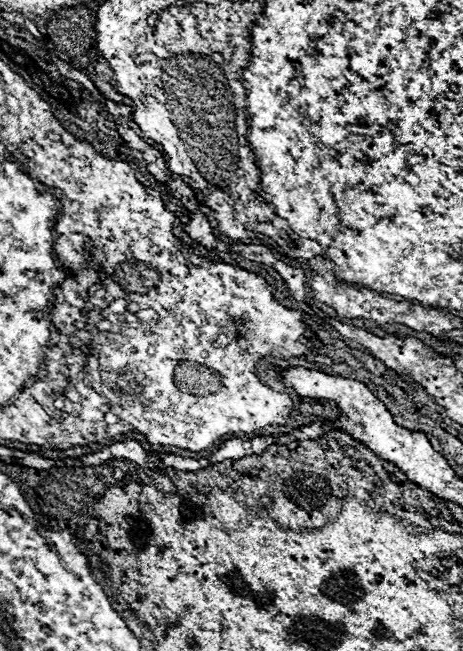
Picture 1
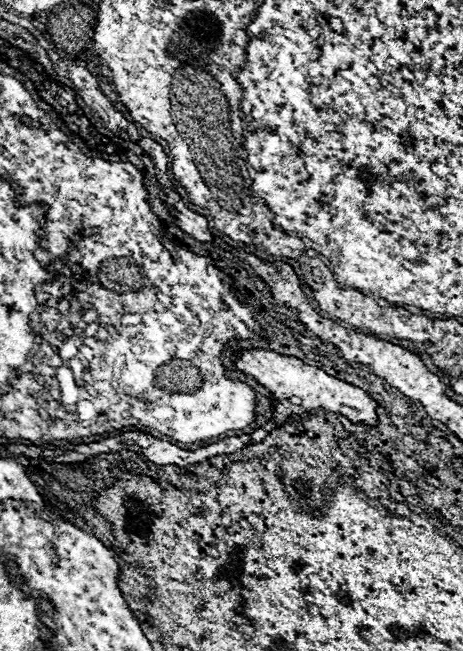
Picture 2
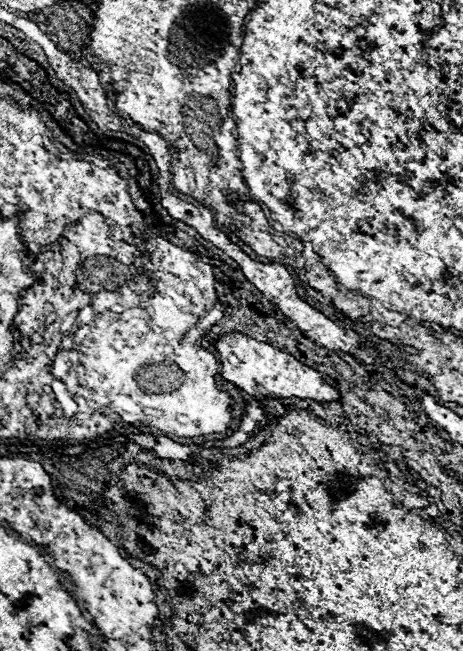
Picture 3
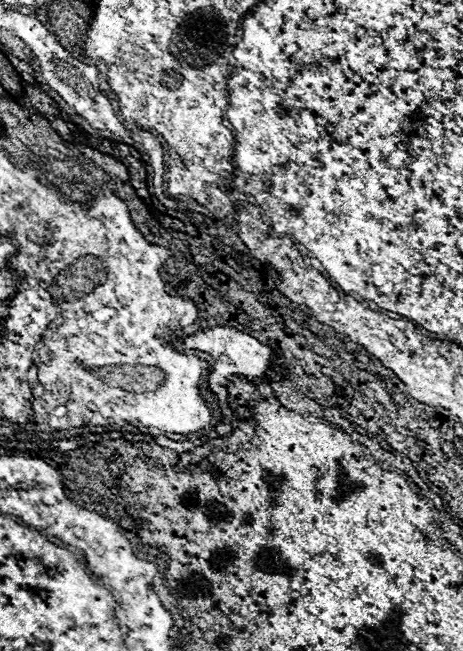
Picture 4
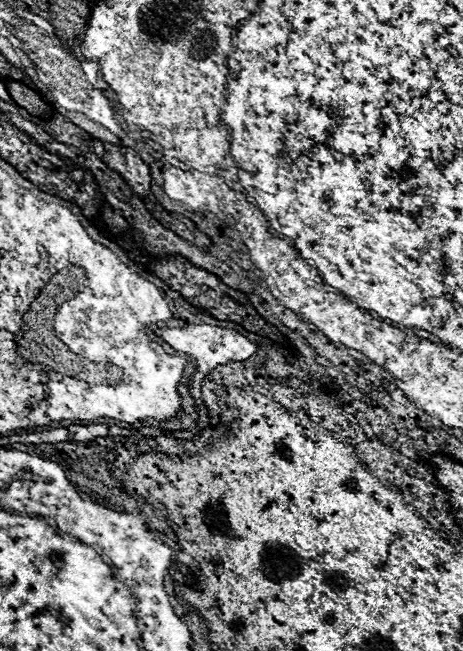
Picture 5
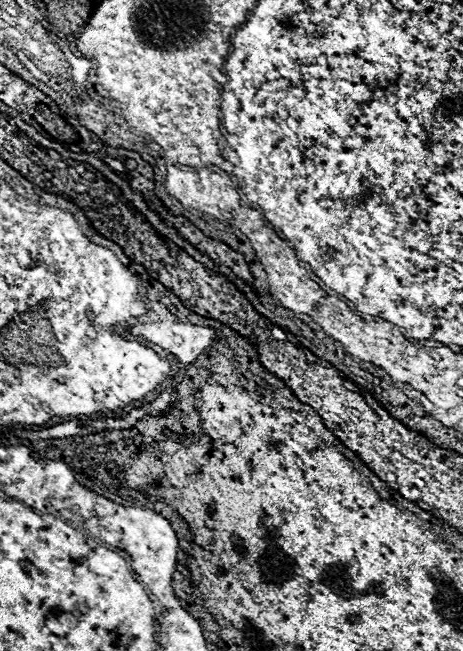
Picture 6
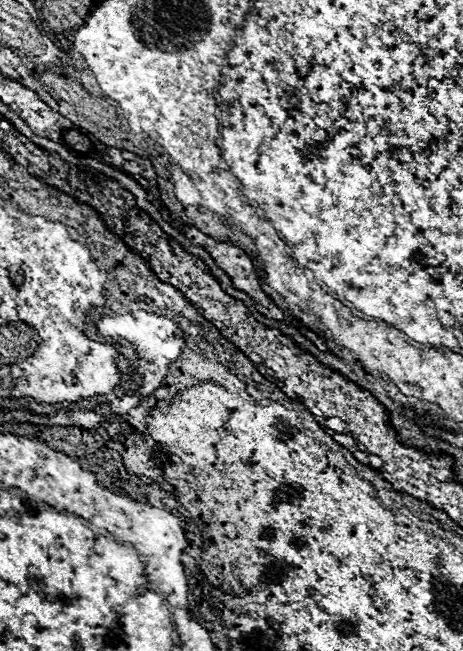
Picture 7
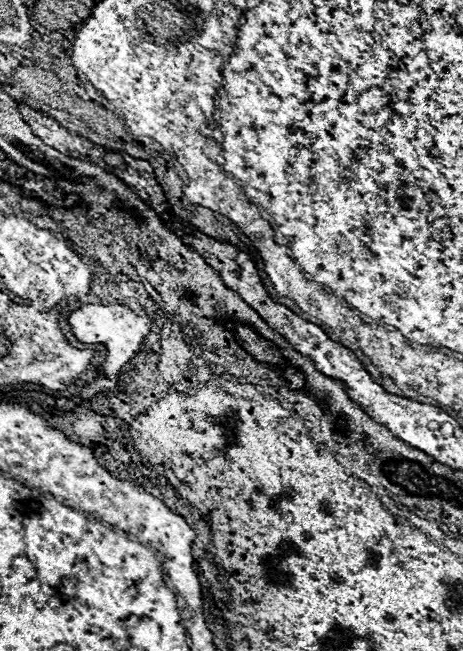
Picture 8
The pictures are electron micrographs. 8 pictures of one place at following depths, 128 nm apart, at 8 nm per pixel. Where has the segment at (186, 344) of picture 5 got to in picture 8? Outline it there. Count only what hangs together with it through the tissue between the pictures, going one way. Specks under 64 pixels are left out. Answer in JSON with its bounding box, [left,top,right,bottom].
[68,304,154,382]

